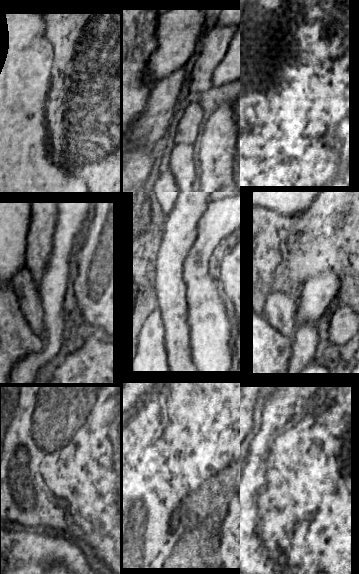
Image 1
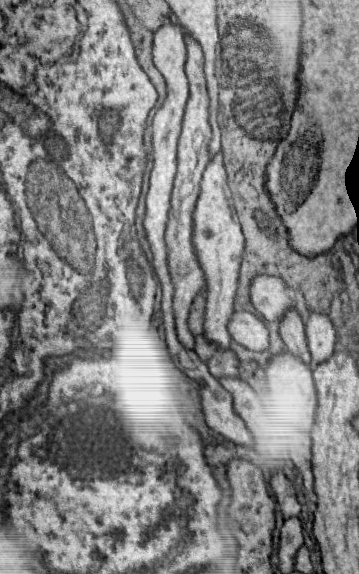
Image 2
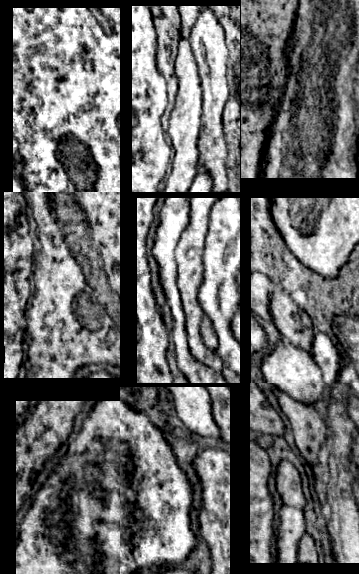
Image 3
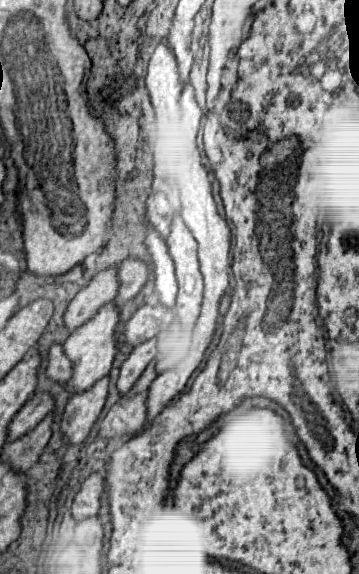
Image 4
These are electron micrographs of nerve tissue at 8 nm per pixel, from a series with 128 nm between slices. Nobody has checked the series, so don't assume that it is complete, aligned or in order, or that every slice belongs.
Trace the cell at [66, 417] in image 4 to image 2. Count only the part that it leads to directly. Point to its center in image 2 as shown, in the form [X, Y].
[300, 454]

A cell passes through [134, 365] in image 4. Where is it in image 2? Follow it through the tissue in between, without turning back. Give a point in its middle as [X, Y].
[218, 242]

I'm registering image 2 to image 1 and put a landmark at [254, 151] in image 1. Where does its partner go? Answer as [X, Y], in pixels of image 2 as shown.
[93, 540]

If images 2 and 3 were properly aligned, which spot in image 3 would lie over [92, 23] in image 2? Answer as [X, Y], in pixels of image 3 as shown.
[105, 30]

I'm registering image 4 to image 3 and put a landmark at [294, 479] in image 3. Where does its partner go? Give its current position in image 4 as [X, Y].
[74, 490]

